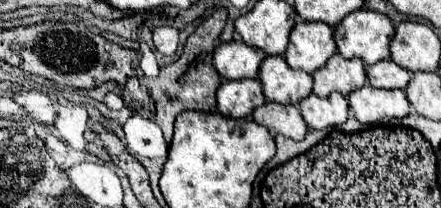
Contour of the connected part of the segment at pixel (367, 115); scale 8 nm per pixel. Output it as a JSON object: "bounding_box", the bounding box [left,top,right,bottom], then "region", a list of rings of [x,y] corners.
{"bounding_box":[349,85,411,125],"region":[[[365,85],[349,95],[349,107],[363,125],[381,125],[389,119],[403,119],[411,113],[411,103],[401,89],[375,89]]]}

